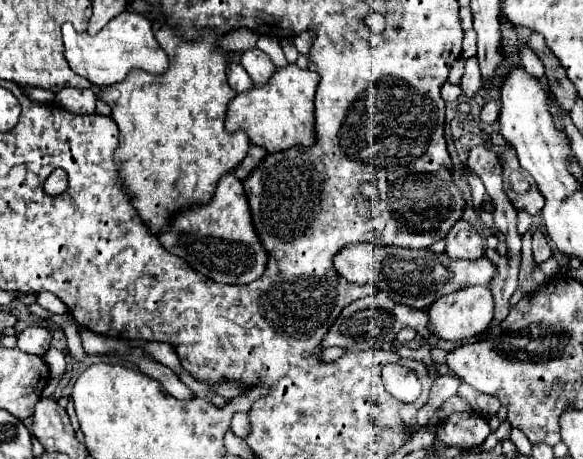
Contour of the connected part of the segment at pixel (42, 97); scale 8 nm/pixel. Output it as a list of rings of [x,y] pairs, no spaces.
[[[42,88],[25,89],[26,95],[37,103],[52,103],[55,99],[55,94],[49,90]]]

